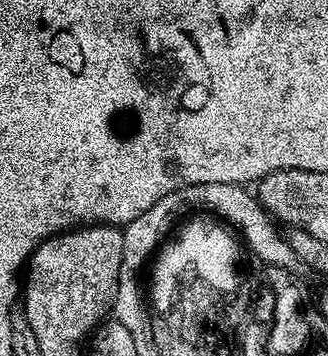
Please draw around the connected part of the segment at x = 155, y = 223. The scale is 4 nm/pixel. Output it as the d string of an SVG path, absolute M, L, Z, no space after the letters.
M189 184L186 188L181 188L164 198L160 198L160 202L156 202L156 206L144 210L144 214L140 214L140 218L136 218L131 224L125 225L122 233L124 260L134 260L134 264L138 264L138 260L146 260L147 253L151 251L151 248L154 248L156 242L160 242L160 234L166 233L167 225L173 224L173 218L186 204L208 202L209 204L218 204L221 212L232 214L232 218L248 222L253 248L256 248L261 257L266 259L268 265L288 265L286 263L289 260L295 259L293 249L283 237L282 240L278 237L277 230L270 225L272 220L266 209L258 203L251 193L249 196L246 192L249 191L241 184Z

